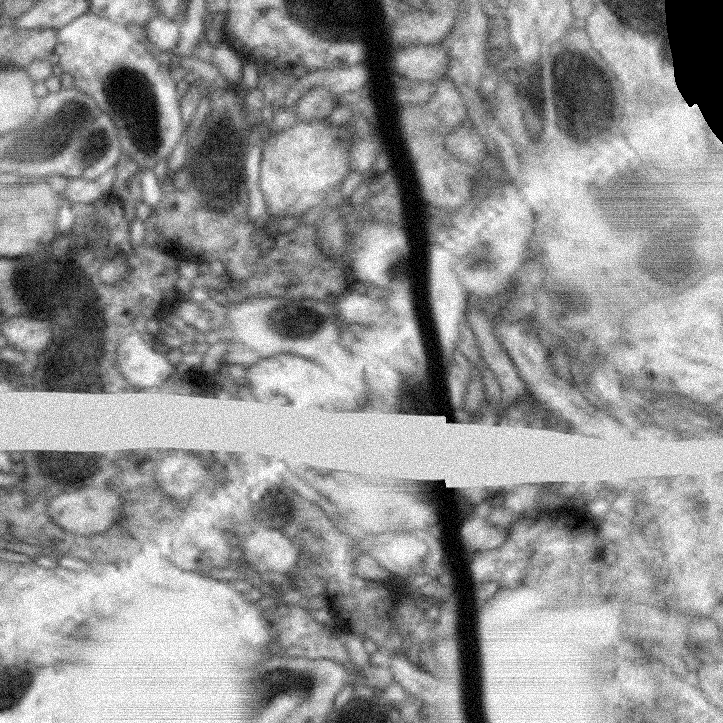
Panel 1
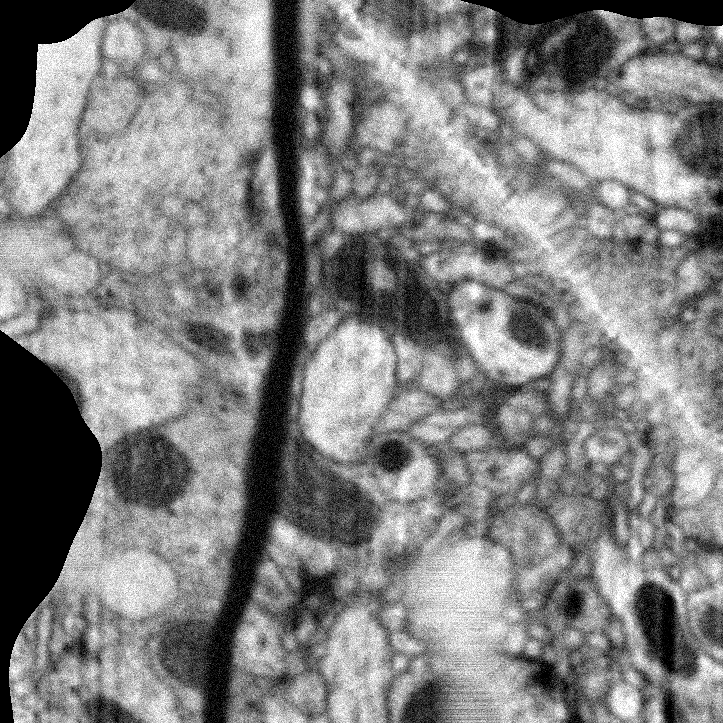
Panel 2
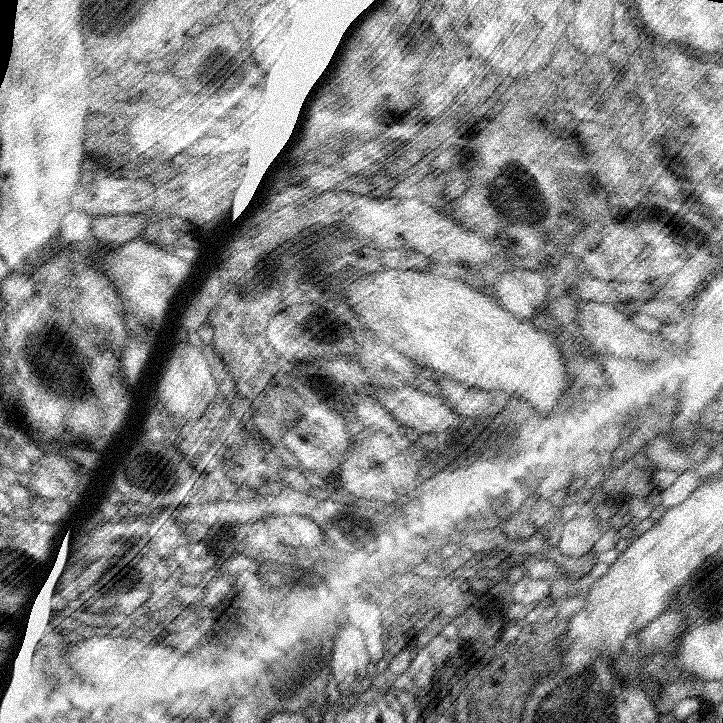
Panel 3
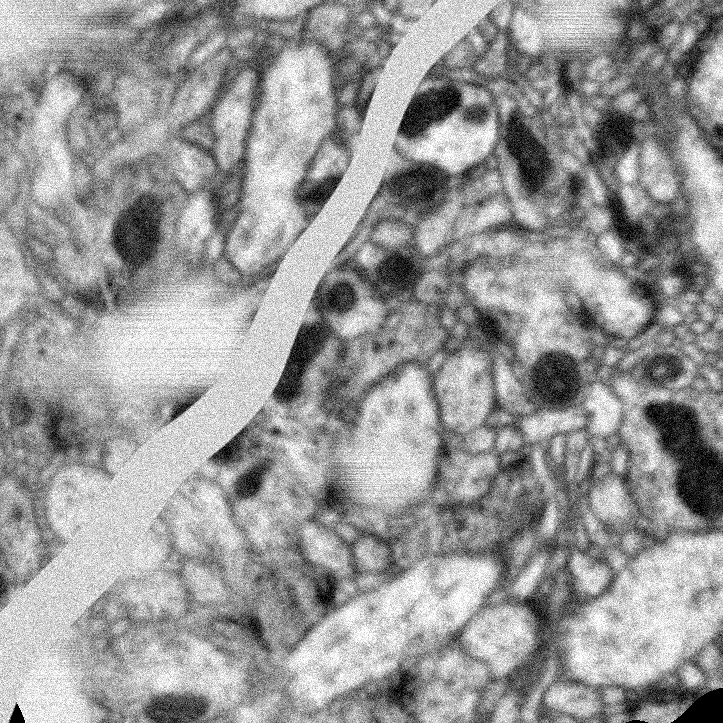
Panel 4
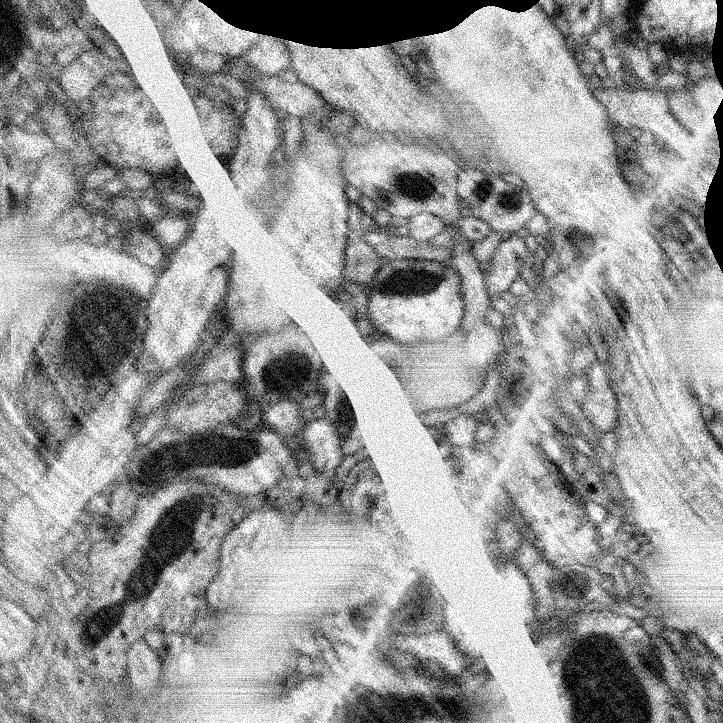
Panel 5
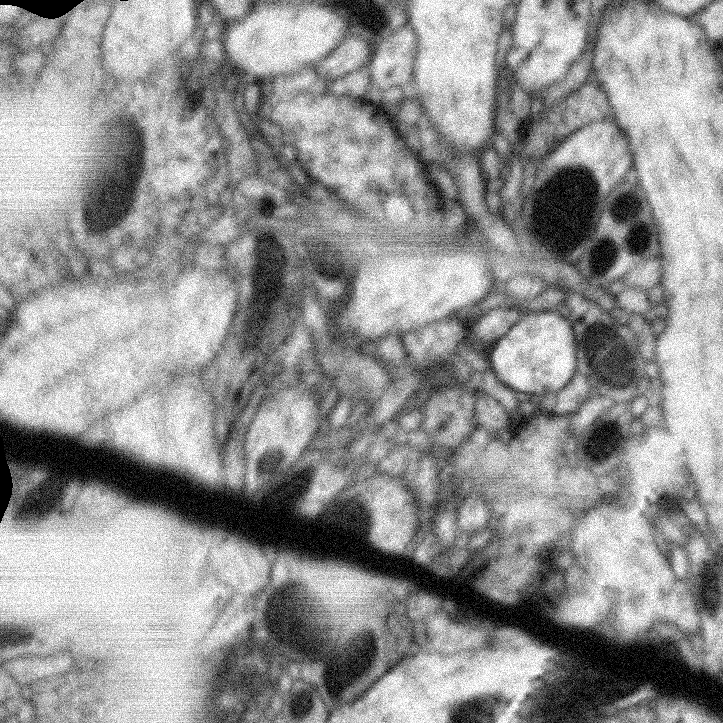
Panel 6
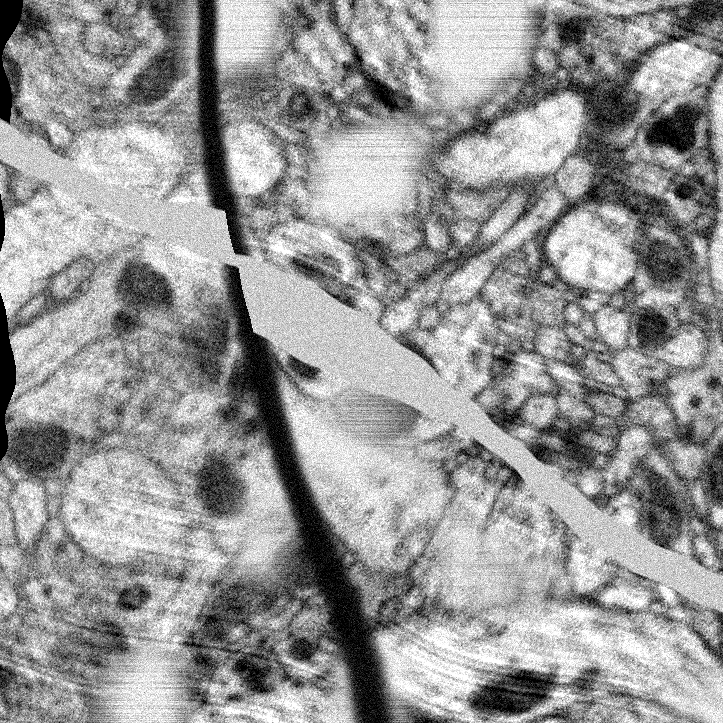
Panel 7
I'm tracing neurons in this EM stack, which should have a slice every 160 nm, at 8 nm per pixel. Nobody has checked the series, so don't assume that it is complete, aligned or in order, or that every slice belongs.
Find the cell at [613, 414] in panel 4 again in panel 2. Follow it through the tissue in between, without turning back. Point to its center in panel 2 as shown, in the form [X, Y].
[625, 700]

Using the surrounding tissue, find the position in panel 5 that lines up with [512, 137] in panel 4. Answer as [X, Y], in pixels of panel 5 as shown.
[470, 329]

